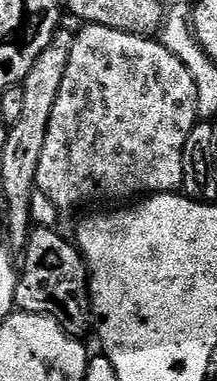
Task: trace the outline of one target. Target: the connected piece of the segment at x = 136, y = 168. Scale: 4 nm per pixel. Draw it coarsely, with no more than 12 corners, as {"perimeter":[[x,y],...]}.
{"perimeter":[[76,30],[36,188],[176,193],[197,125],[160,40]]}

